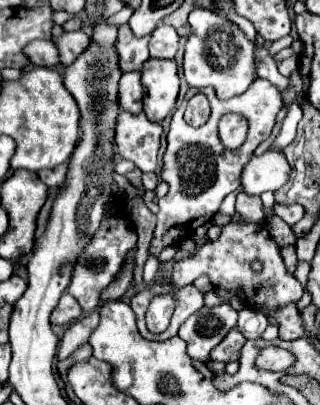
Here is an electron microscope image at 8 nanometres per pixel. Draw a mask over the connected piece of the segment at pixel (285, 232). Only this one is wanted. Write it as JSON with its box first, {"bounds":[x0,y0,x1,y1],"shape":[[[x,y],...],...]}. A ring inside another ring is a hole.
{"bounds":[266,215,296,247],"shape":[[[278,215],[268,217],[268,219],[266,219],[266,225],[270,227],[272,239],[274,239],[280,247],[284,247],[284,245],[294,245],[294,243],[296,243],[294,233],[292,233],[292,227],[286,225]]]}

